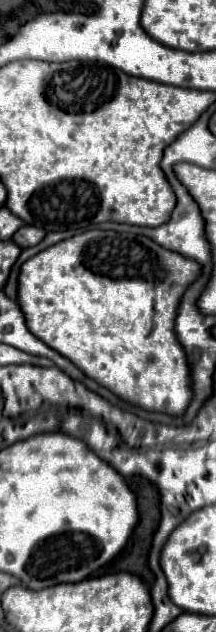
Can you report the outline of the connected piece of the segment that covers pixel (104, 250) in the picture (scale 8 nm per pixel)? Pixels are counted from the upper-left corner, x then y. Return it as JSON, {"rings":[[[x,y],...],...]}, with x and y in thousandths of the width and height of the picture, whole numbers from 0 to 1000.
{"rings":[[[407,364],[176,399],[102,418],[83,437],[83,481],[130,522],[315,566],[407,598],[667,649],[833,658],[889,620],[861,563],[806,532],[806,500],[833,468],[907,440],[917,427],[926,421],[898,411],[787,399],[694,377],[519,364]]]}

